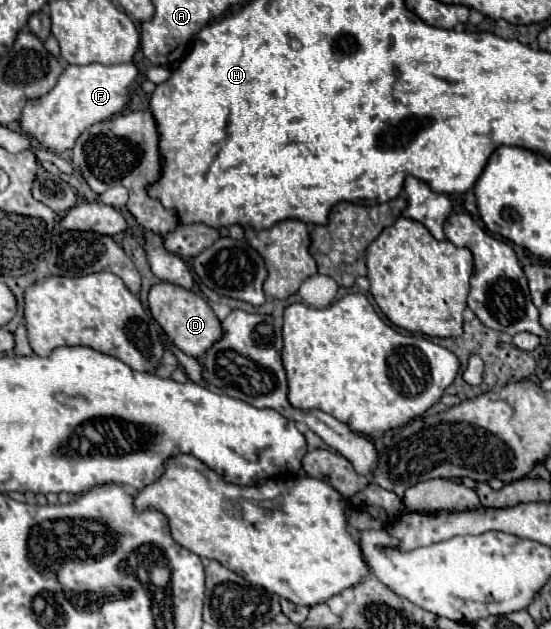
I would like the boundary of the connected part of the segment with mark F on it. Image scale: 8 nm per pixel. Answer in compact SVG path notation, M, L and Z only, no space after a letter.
M135 61L123 63L123 65L67 65L63 75L59 77L57 85L43 95L41 99L33 99L25 105L21 127L25 133L35 137L43 147L65 153L73 149L75 141L81 137L85 129L91 125L111 119L113 115L121 113L129 101L129 89L131 83L137 79L139 67Z

